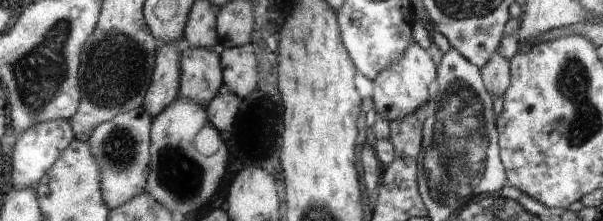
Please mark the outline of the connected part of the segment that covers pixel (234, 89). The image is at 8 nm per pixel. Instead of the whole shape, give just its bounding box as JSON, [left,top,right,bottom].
[220,46,258,97]

